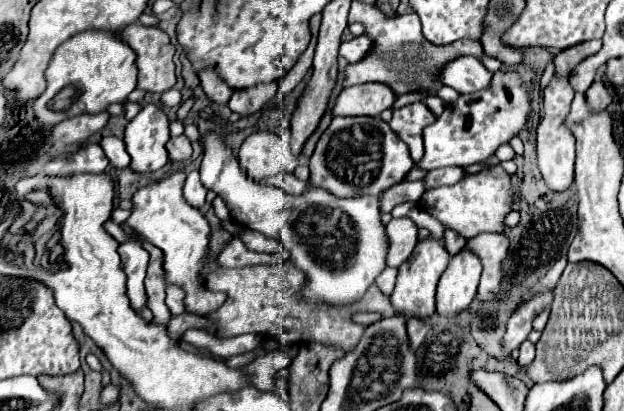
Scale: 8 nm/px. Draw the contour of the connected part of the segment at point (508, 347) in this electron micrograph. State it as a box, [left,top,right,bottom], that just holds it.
[502,293,552,355]

